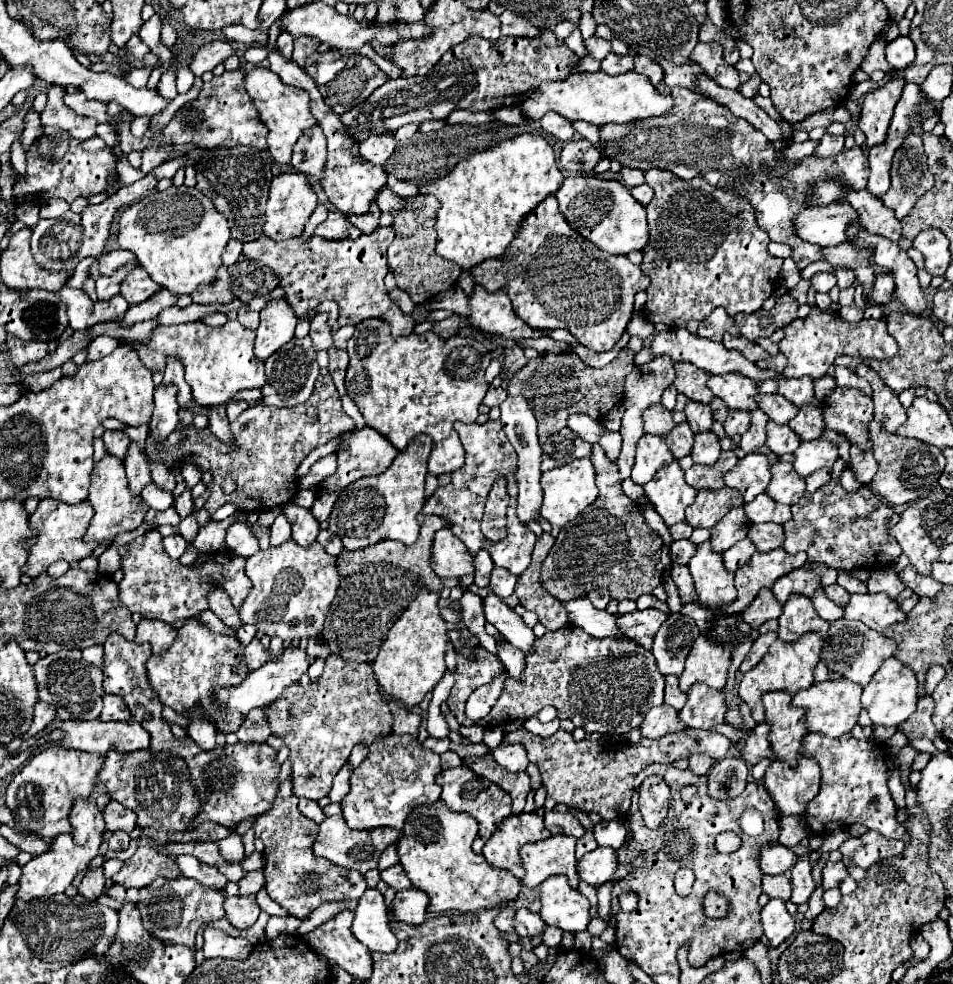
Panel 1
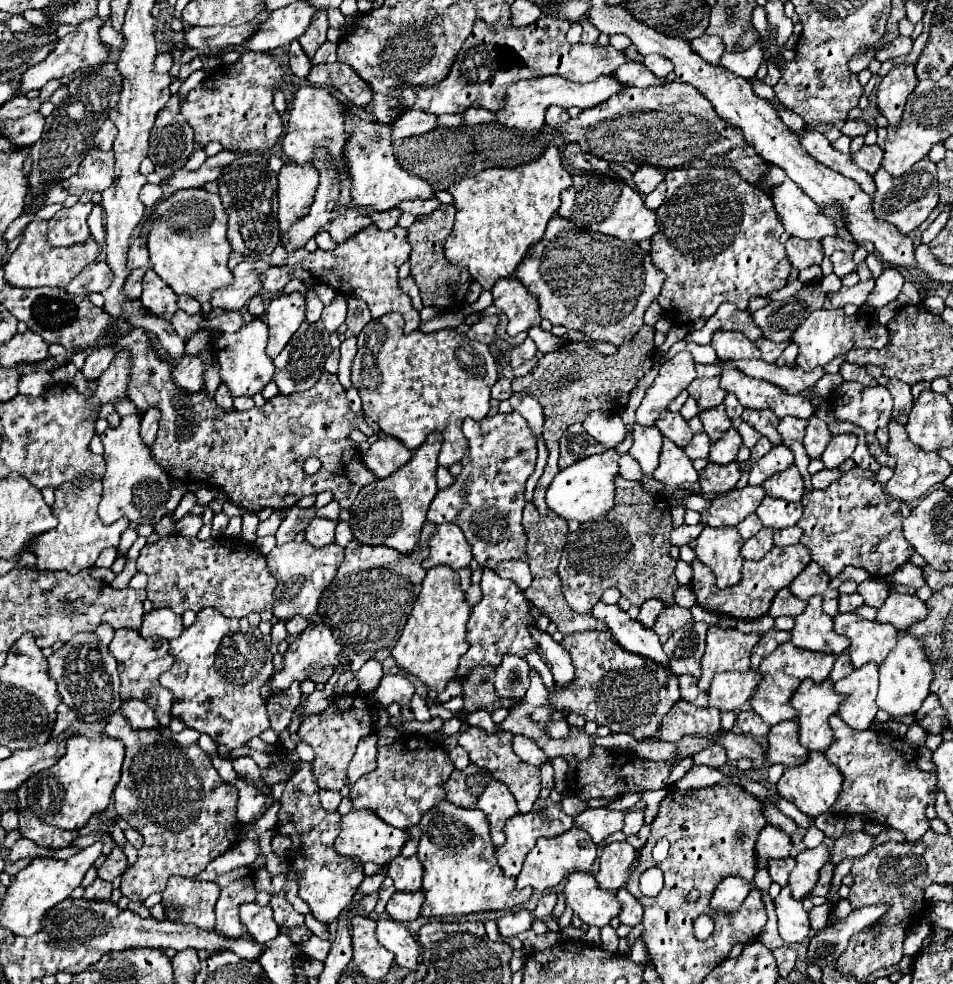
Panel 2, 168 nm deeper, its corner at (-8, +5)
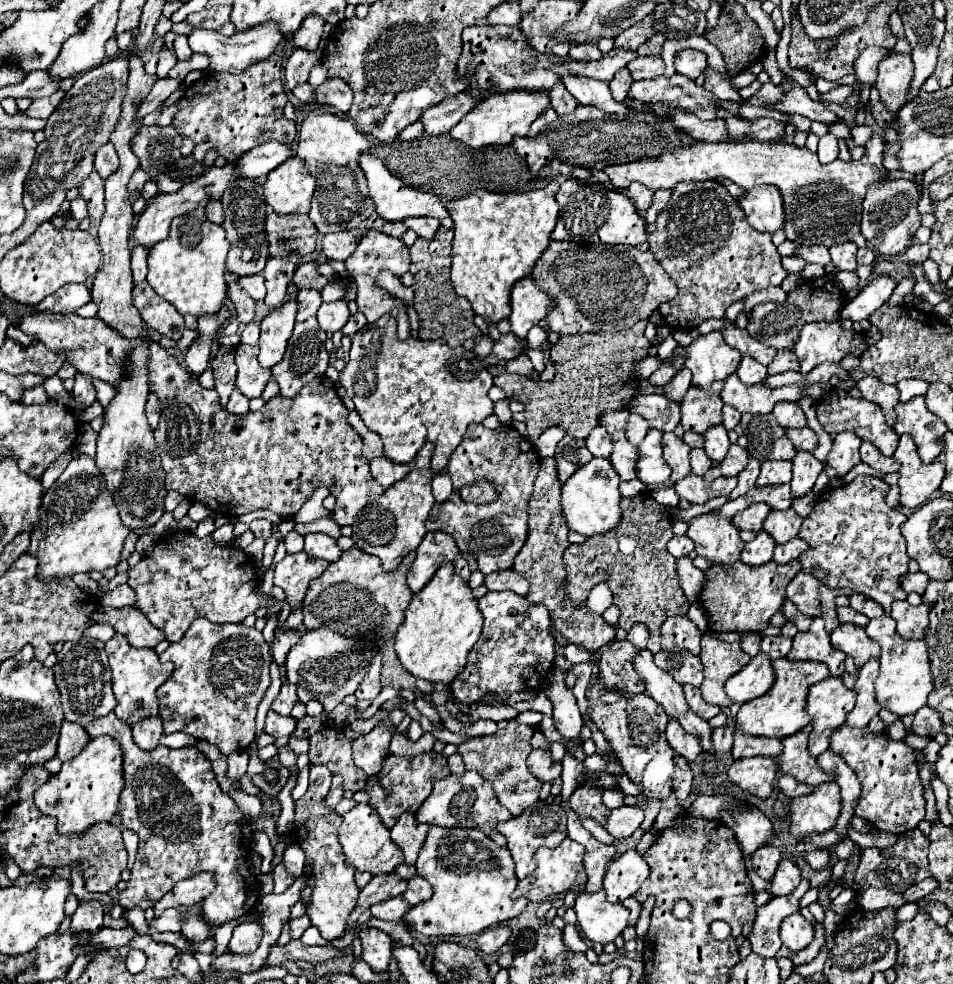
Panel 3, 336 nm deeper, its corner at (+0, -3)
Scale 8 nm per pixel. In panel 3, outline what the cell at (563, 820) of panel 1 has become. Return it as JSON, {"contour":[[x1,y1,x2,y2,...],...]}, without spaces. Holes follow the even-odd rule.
{"contour":[[621,806,617,810,611,810,609,822,603,826,617,840,625,840,641,826,643,820,645,820,645,812,639,806]]}

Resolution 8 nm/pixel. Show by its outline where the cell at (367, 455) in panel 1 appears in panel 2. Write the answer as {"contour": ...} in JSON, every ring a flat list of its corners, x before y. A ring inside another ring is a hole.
{"contour":[[383,434,377,438,377,442,373,442,361,454,361,460,363,460,365,468,369,468,377,478,387,478,397,468,401,468,411,456,413,456,413,452,407,450,399,440]]}

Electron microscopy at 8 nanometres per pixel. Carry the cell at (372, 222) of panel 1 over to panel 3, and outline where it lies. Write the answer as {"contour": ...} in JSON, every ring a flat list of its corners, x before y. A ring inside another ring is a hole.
{"contour":[[385,222,379,232,387,234,387,236,395,236,395,238,403,238,403,234,407,232,407,226,403,222]]}

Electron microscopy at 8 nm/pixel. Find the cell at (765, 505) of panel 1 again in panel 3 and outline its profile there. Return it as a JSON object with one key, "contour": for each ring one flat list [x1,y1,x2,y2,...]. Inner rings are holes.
{"contour":[[793,508,773,510,767,516,767,520,763,524,763,530,767,534,771,534,777,544,785,544,787,540,793,540,797,536,801,524,803,524,803,518]]}

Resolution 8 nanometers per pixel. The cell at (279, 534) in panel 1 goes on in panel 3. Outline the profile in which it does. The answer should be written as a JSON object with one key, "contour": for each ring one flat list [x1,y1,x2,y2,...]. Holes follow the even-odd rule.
{"contour":[[291,530,283,538,283,542,285,542,285,548,287,548,289,554,295,554,295,552,301,552,303,550,303,536,299,536,299,532,295,532,295,530]]}

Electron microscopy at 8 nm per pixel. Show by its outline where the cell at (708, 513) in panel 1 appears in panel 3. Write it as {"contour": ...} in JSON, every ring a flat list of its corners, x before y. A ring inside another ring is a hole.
{"contour":[[753,504,749,506,747,510,739,512,733,522,737,528,741,530,753,530,753,532,759,532,761,526,763,526,763,520,767,518,767,512,771,512,771,506,767,504]]}

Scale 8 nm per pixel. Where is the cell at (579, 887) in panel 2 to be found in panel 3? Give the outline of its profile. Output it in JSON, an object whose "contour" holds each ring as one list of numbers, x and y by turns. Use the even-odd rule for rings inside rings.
{"contour":[[599,890,597,894,581,892,575,902,575,912,577,924,583,934,591,942,601,946,615,942,615,938,627,928,627,908,623,908,623,904,607,902,603,890]]}

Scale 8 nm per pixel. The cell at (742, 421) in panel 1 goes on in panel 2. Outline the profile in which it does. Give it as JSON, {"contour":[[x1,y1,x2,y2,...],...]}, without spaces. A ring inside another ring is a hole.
{"contour":[[745,410,741,416,749,426,753,426,757,432,767,436,773,444,781,444,781,438,777,434,779,418,771,410]]}

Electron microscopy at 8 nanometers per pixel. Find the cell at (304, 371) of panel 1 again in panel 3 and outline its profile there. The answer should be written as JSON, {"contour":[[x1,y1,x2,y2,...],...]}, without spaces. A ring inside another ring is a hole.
{"contour":[[311,316,305,322,297,322,295,324,295,330,293,330,293,336,289,338,287,352,285,352,283,360,277,366,271,368,275,380,277,380,279,388,281,388,281,396,295,396,295,392,299,392,315,376,325,374,325,370,329,366,329,356,327,356,327,350,325,350,325,340,327,340,327,334,319,328,315,316]]}

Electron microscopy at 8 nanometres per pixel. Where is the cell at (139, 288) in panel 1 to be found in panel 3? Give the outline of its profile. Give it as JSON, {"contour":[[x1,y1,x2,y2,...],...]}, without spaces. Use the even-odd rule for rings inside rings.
{"contour":[[139,282,133,288,133,304,139,310,141,318,161,336,167,336,171,340,179,340,183,334,183,316,175,312,167,300,157,296,153,288,147,282]]}

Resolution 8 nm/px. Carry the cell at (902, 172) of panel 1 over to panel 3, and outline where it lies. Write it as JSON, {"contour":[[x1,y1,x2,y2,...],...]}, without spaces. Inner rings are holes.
{"contour":[[889,180,883,184,869,186,867,198,863,202,861,232,873,250,877,250,883,256,897,256,911,246,913,236,921,226,919,224,921,216,917,212,919,196,921,196,921,186,915,184,913,180]]}

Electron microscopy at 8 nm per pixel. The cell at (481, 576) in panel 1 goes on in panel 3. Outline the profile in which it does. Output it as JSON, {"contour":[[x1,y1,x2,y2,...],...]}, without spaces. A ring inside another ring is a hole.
{"contour":[[511,590,489,592,479,600,479,610,485,618,483,634,477,640,475,648,469,652,463,672,453,680,451,692,461,704,477,704,483,696,497,696,499,702,505,702,513,692,521,690,541,690,547,686,547,676,555,660,555,638,551,634,551,616,543,604,533,604,523,596,517,596]]}

